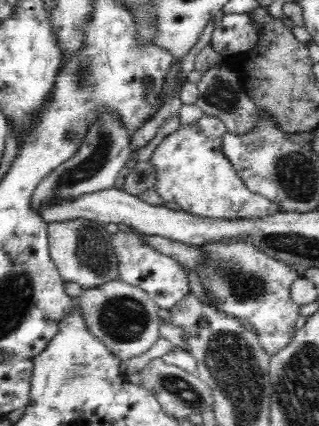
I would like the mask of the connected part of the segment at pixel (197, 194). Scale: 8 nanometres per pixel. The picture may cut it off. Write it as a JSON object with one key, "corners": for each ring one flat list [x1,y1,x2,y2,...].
{"corners":[[197,122,180,126,175,132,165,137,155,149,147,164,151,164,152,172,156,174,155,191,159,193,160,200,176,202,179,210,187,214,203,215,206,218,263,218,264,215,279,212,276,204,267,200,262,194,251,192,239,174,235,172,230,159,222,151,222,138,214,138,201,131]]}

